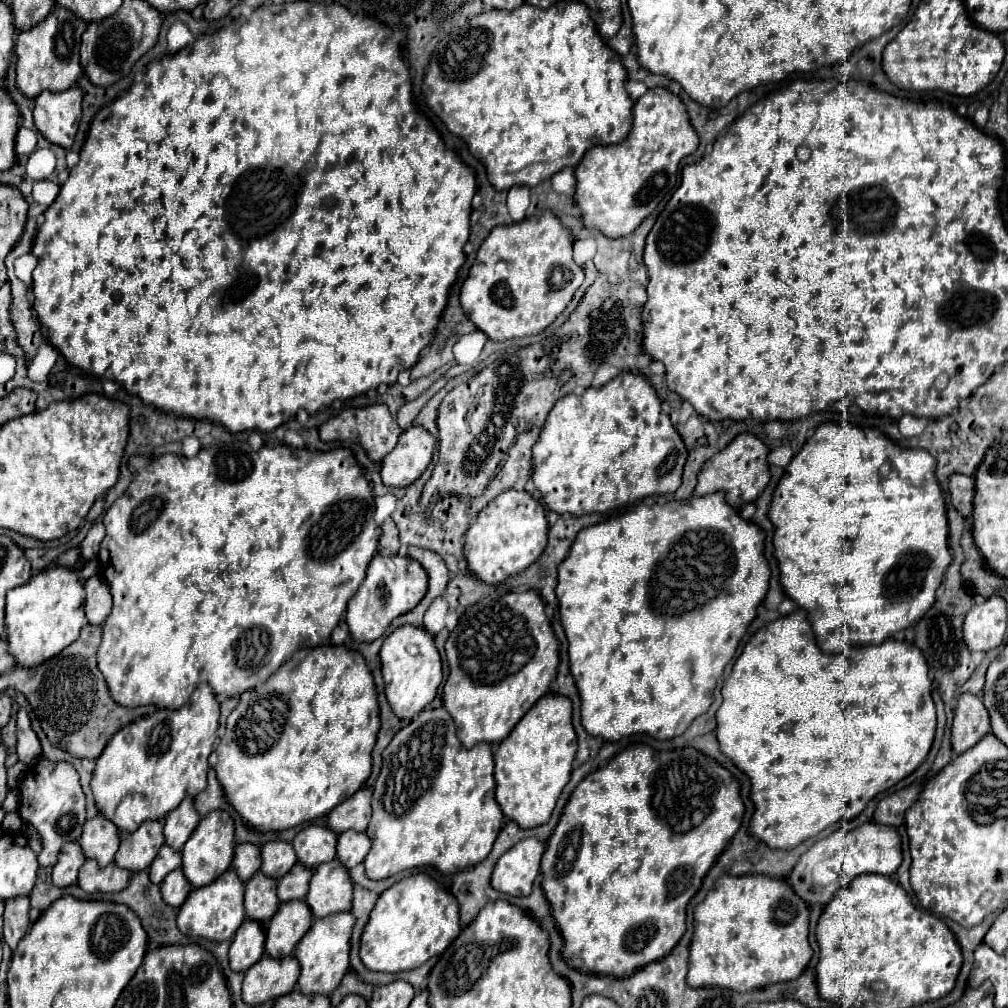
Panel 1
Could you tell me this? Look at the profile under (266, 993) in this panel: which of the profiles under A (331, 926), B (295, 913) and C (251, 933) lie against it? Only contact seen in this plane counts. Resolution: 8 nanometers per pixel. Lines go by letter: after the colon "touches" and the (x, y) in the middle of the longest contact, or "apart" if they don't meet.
A: touches (299, 969)
B: touches (278, 957)
C: touches (255, 962)

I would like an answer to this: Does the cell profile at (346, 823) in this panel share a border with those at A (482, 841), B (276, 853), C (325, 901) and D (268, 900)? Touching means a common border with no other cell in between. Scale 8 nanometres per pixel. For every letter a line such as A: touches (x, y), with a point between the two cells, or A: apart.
A: touches (371, 810)
B: apart
C: apart
D: apart

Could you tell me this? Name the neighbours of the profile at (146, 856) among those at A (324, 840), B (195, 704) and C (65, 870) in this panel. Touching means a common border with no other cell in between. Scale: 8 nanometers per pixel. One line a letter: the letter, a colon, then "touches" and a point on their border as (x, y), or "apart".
A: apart
B: touches (141, 824)
C: apart

